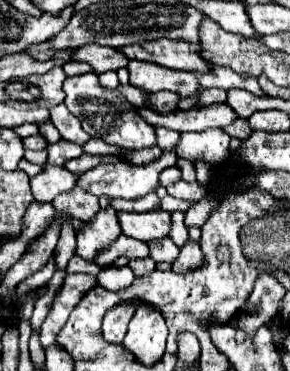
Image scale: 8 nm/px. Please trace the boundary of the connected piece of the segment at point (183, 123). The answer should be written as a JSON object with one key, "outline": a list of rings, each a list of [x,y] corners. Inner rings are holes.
{"outline":[[[229,104],[193,106],[189,110],[175,110],[171,114],[157,114],[149,108],[137,108],[137,112],[149,126],[161,126],[177,132],[203,132],[207,128],[225,128],[239,118]]]}

